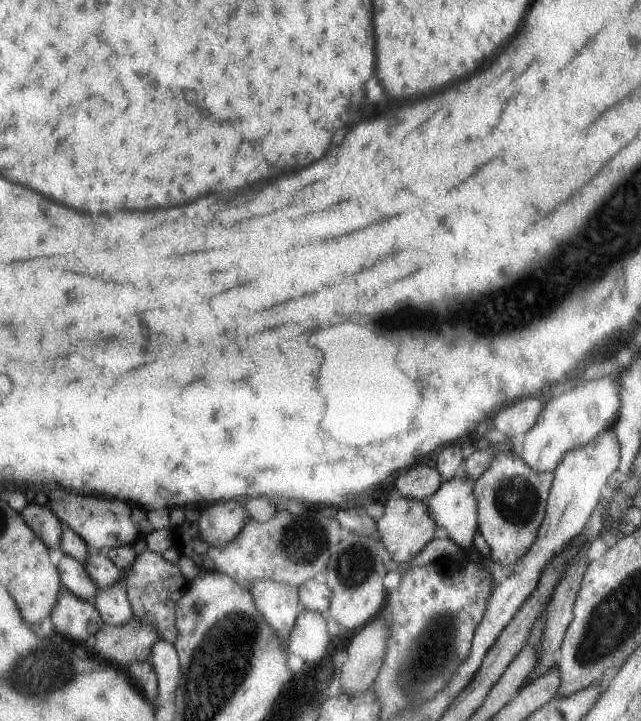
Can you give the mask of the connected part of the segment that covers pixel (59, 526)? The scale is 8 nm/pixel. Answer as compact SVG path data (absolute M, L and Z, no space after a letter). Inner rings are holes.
M27 504L27 508L21 514L25 516L27 524L39 534L39 538L51 548L51 552L59 556L65 534L63 520L55 512L51 512L49 506L37 506L37 504Z

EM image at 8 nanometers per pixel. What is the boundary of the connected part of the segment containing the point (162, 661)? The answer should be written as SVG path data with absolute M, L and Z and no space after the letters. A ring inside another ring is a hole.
M161 638L159 644L155 644L149 662L159 674L159 702L175 702L183 674L183 662L177 646Z

